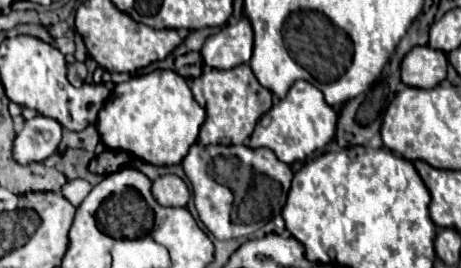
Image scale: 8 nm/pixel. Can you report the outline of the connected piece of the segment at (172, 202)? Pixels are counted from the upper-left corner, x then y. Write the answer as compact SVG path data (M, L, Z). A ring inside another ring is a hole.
M162 175L152 183L152 195L162 207L186 207L190 191L176 175Z

